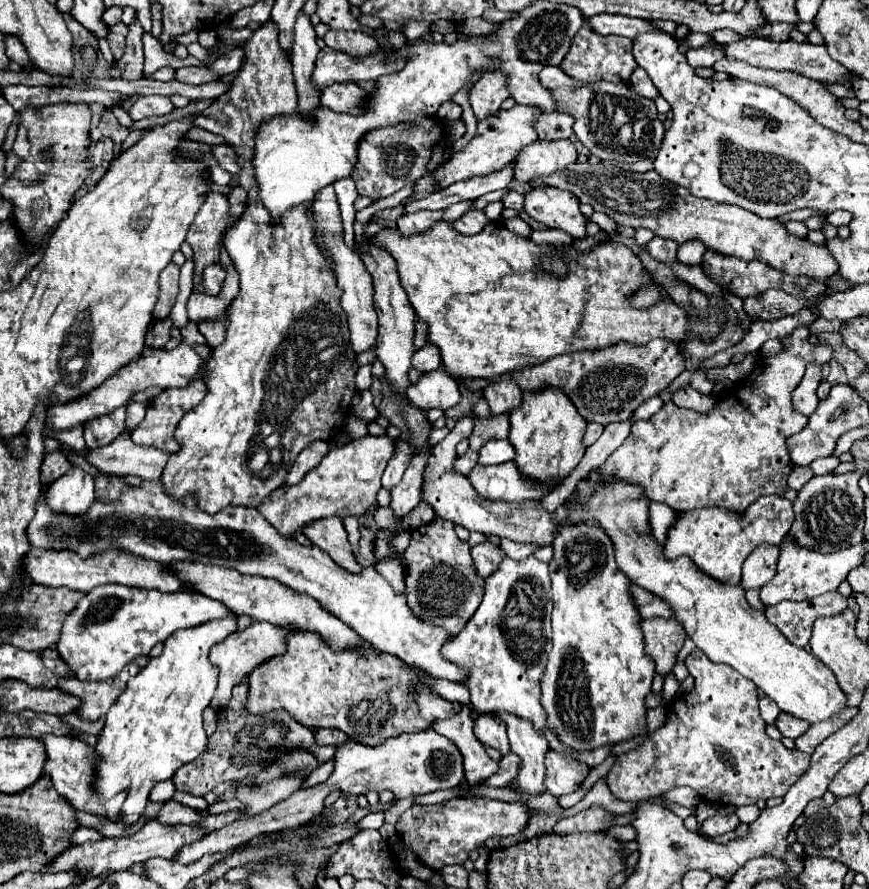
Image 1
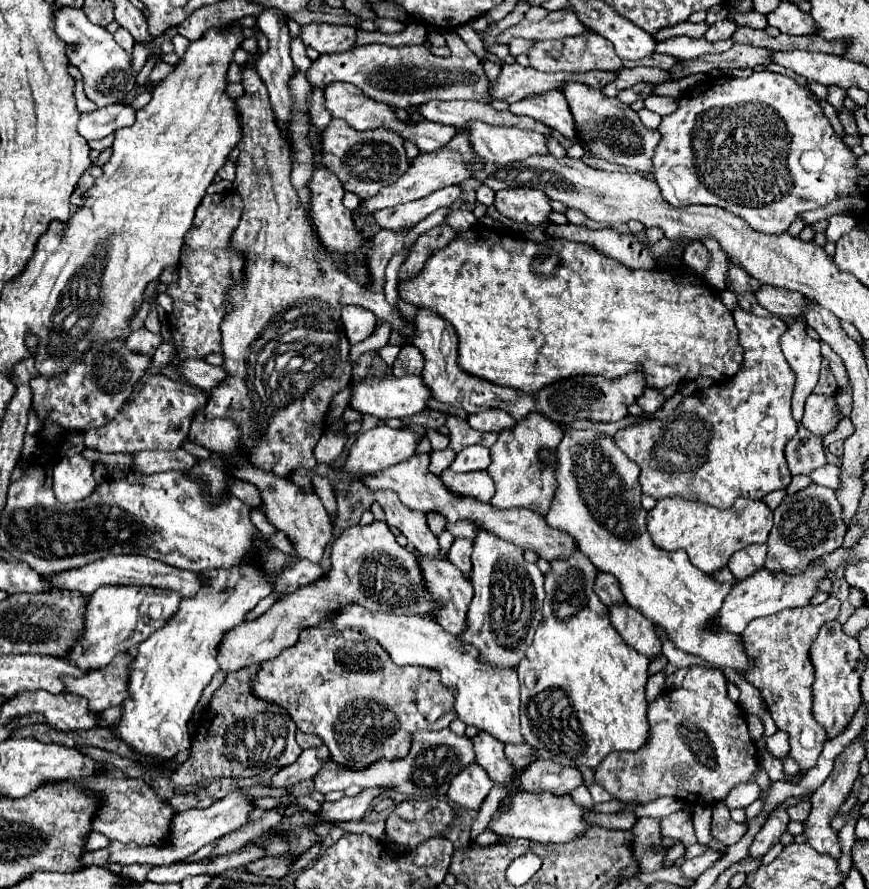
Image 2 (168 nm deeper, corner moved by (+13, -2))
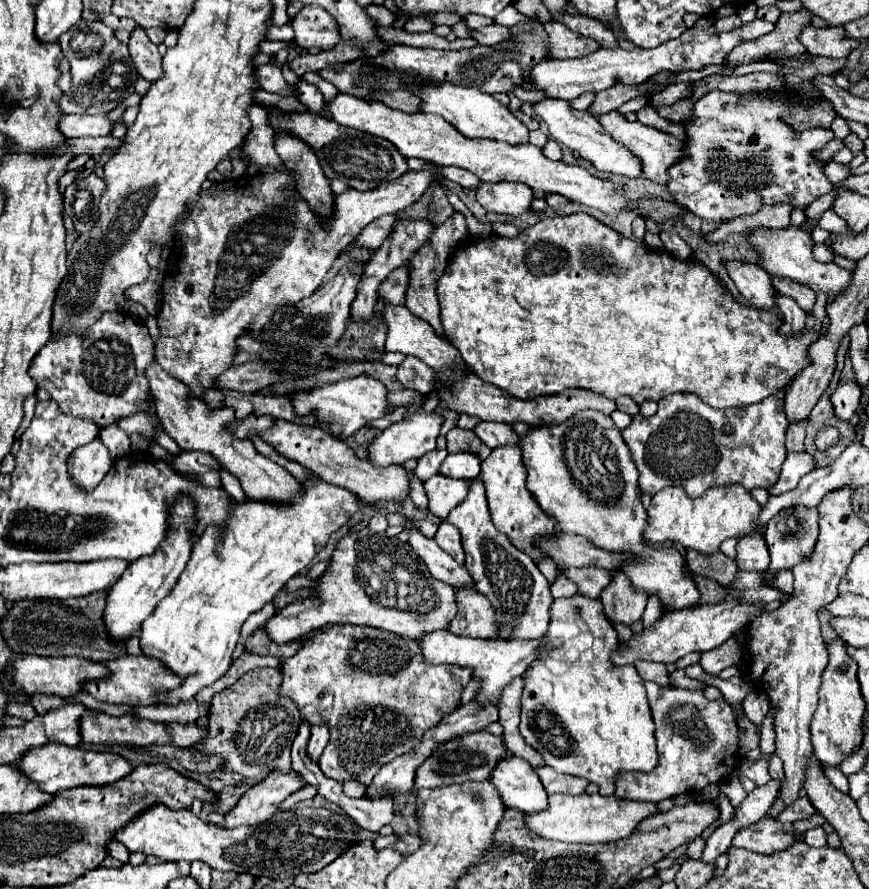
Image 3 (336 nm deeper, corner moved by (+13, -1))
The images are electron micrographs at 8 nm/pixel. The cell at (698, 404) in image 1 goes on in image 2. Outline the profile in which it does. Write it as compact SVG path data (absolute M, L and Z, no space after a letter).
M644 389L642 397L636 403L644 409L644 413L656 413L664 405L664 401L666 399L660 389Z

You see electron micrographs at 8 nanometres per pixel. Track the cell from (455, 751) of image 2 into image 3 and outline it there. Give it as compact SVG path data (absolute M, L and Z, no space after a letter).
M486 730L472 732L458 736L446 744L442 744L434 756L430 756L420 770L416 772L416 788L438 788L438 786L450 786L460 784L466 780L490 780L492 770L496 768L498 760L508 758L510 752L504 748L504 740L498 736L492 736Z

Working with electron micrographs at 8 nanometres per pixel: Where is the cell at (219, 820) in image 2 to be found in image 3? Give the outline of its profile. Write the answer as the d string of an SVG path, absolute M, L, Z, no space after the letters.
M272 770L262 782L258 782L240 798L232 812L224 816L226 828L236 828L244 824L254 826L268 820L278 810L282 800L286 800L292 792L304 786L306 780L300 774Z

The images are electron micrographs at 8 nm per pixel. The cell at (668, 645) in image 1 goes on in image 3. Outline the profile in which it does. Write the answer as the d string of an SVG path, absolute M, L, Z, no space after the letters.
M614 572L612 582L600 594L604 614L610 620L628 626L642 618L642 612L646 608L646 598L648 598L646 592L634 590L632 584L628 584L628 576L624 576L624 572Z

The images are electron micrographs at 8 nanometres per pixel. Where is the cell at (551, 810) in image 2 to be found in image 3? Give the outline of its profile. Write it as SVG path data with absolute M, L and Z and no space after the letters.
M550 794L548 796L548 810L538 814L526 816L526 826L536 832L538 836L550 838L550 840L562 840L562 842L580 842L580 844L596 844L596 842L614 842L628 838L636 826L656 816L658 804L652 802L636 802L636 800L622 800L616 796L600 796L600 794Z

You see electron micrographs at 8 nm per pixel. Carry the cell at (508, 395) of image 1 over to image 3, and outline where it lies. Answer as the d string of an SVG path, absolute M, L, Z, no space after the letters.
M480 422L474 428L474 432L492 450L500 446L508 446L508 444L518 444L520 440L508 424L500 424L500 422Z

